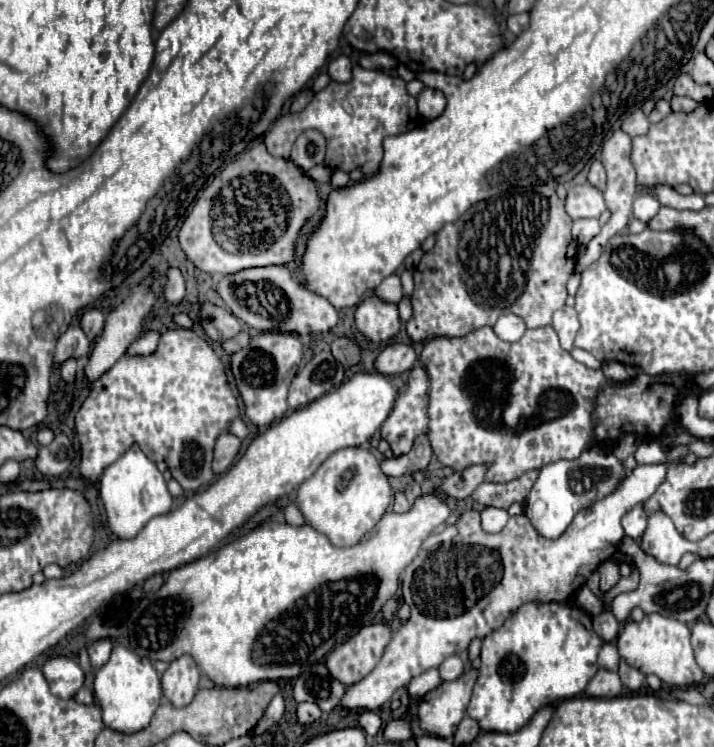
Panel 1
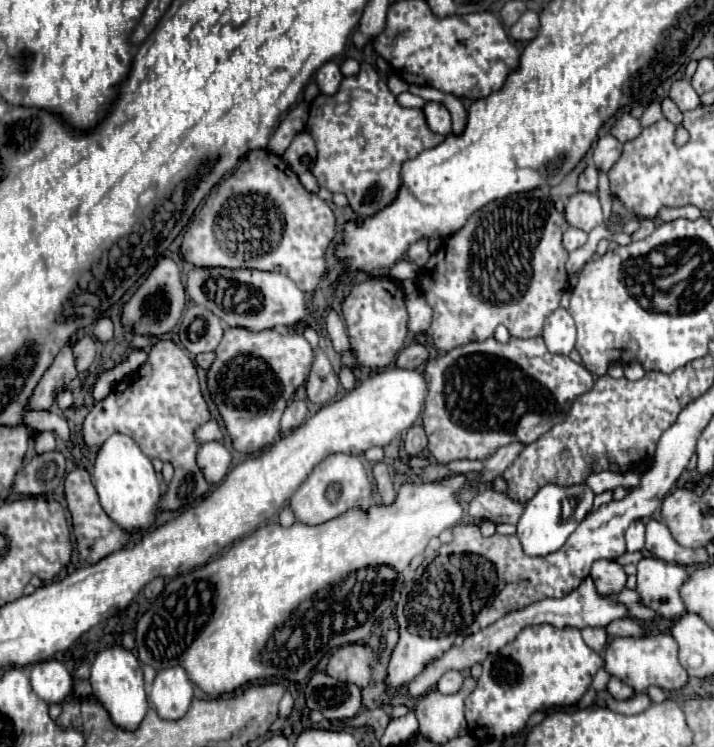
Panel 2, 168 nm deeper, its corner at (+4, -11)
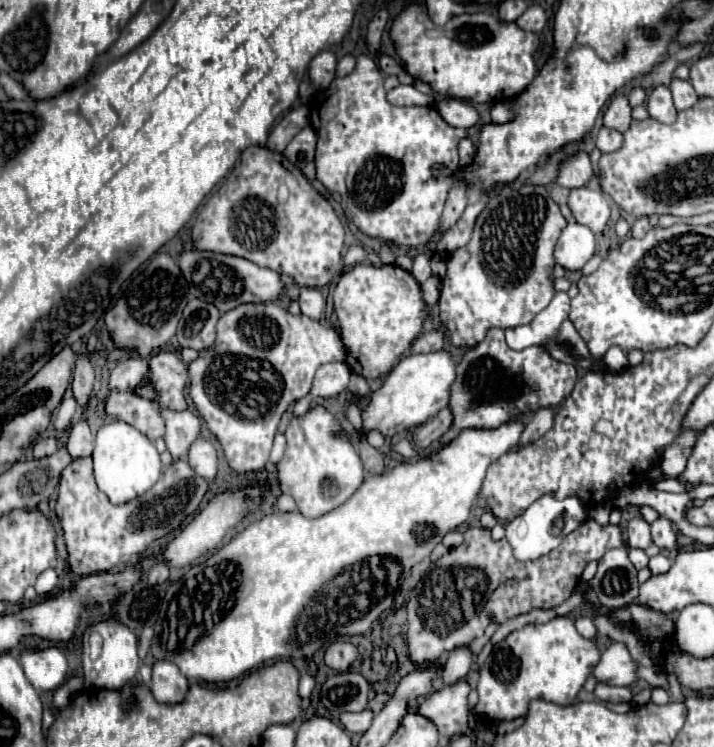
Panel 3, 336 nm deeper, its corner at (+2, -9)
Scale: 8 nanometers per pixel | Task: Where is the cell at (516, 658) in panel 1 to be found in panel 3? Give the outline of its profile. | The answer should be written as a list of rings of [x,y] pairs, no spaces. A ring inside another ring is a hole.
[[[556,617],[548,623],[526,625],[494,645],[480,671],[480,681],[476,687],[478,703],[474,713],[484,721],[494,723],[524,717],[532,699],[572,705],[598,661],[600,651],[594,641],[584,639],[576,631],[570,617]]]

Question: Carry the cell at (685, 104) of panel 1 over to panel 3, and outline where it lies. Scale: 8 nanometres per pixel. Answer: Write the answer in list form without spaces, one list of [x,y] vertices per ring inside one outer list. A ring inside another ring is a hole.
[[[660,85],[656,87],[646,103],[646,109],[650,113],[650,117],[658,119],[660,123],[674,123],[678,111],[674,109],[674,101],[672,101],[672,93],[668,87]]]

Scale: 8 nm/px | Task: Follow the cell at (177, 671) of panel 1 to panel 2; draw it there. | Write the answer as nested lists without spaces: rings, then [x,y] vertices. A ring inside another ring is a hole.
[[[168,667],[156,673],[150,701],[162,719],[180,719],[192,701],[192,683],[182,667]]]

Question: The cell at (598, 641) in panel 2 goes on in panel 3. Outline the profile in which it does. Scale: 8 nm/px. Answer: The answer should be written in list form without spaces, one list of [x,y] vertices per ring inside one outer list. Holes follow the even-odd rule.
[[[578,617],[576,619],[576,629],[586,639],[594,639],[594,635],[596,635],[596,627],[594,627],[594,621],[590,617]]]

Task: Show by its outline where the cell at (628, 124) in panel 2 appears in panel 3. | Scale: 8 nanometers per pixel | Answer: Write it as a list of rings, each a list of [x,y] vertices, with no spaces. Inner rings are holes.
[[[616,95],[604,113],[604,127],[624,133],[632,125],[632,109],[624,95]]]

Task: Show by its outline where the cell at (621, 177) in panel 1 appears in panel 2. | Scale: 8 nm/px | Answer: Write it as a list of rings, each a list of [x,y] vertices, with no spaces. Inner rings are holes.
[[[604,135],[598,139],[596,149],[594,149],[594,163],[598,169],[608,171],[622,155],[622,143],[612,137],[612,135]]]

